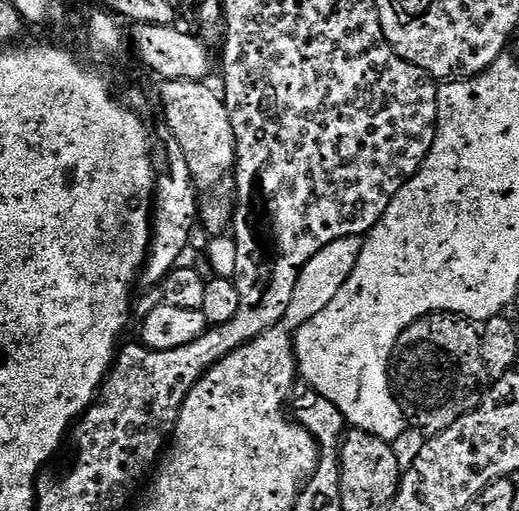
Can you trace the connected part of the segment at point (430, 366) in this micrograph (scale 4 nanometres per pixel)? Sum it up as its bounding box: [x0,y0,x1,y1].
[388,314,486,435]

